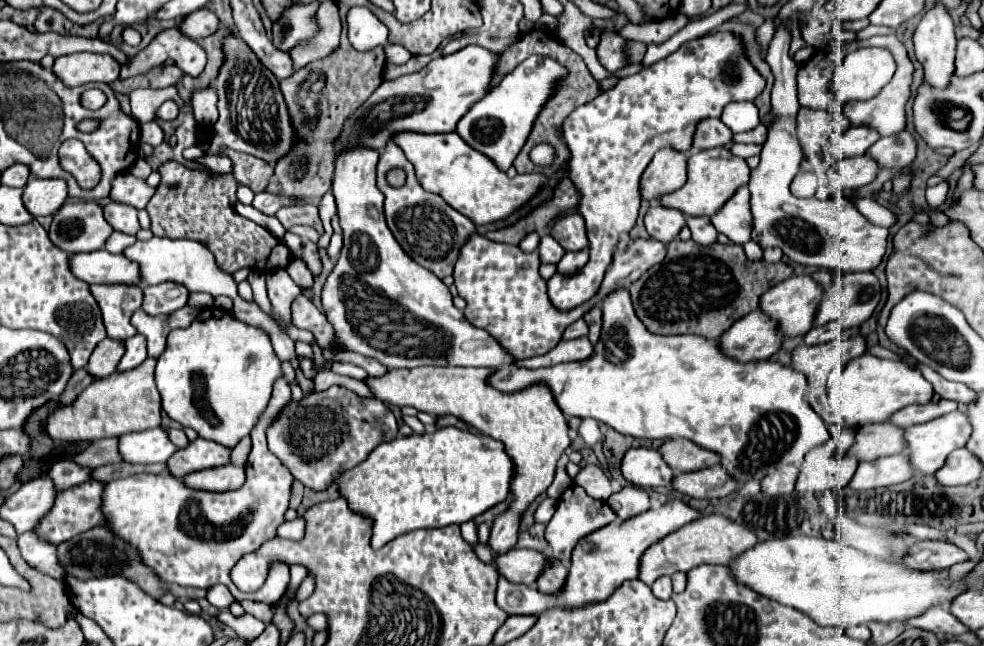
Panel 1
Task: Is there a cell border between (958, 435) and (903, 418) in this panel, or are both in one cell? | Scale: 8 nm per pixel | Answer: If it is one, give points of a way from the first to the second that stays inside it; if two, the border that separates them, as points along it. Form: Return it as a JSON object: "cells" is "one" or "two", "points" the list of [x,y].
{"cells":"two","points":[[904,429],[916,424],[924,424],[924,422],[929,422],[935,417],[949,414],[957,409]]}

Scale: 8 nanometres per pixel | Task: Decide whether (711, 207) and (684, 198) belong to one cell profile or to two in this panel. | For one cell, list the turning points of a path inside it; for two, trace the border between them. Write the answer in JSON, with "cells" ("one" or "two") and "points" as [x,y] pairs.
{"cells":"one","points":[[696,204]]}

